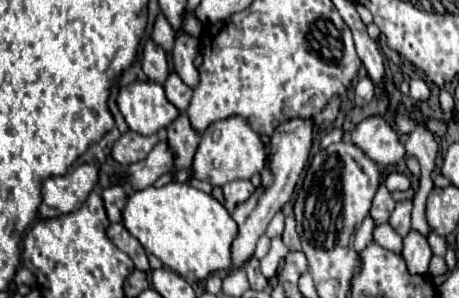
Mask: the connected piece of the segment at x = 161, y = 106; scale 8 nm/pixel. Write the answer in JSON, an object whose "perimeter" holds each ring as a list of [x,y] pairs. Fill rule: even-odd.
{"perimeter":[[[134,81],[120,87],[116,105],[128,127],[142,135],[152,135],[160,127],[168,127],[180,115],[166,99],[164,87],[152,81]]]}

